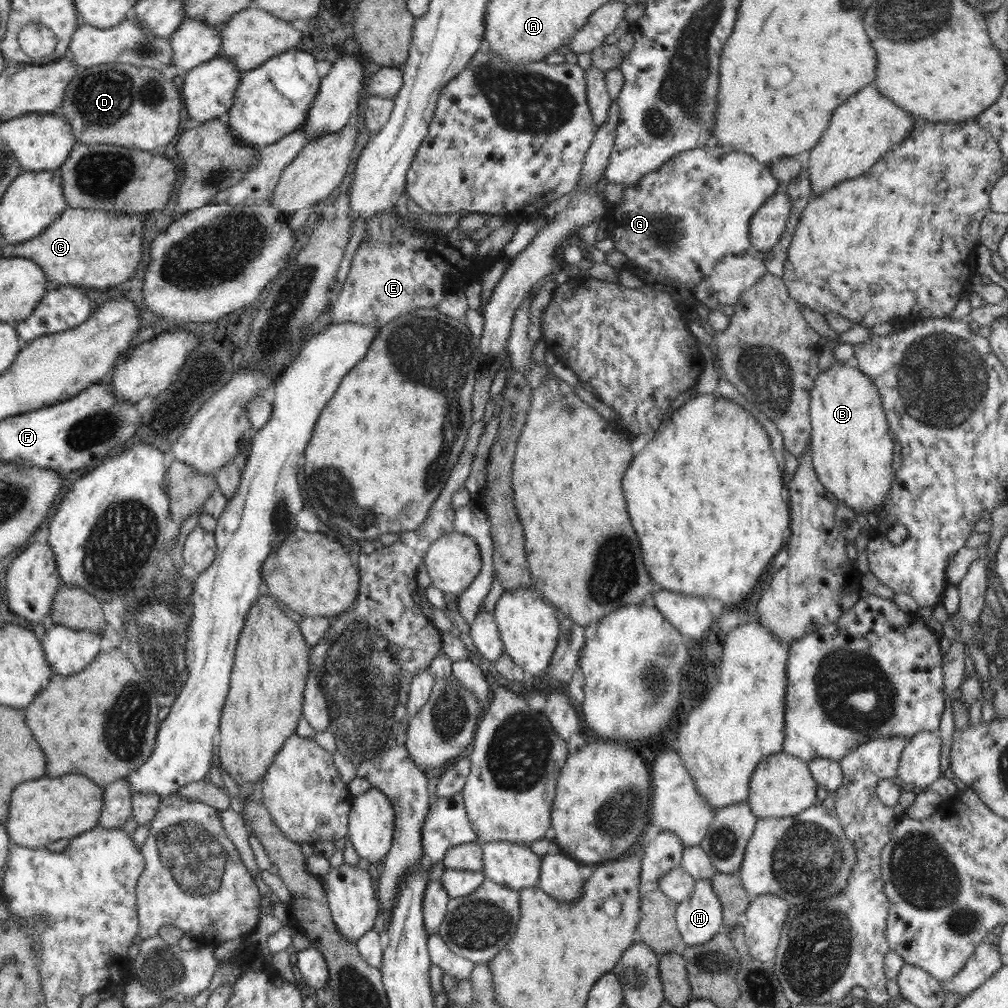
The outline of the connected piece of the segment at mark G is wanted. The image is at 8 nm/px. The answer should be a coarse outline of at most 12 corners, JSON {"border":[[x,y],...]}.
{"border":[[715,144],[606,184],[614,250],[690,316],[768,274],[749,222],[781,189]]}

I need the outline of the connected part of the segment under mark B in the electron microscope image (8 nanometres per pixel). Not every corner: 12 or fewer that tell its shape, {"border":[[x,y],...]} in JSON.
{"border":[[836,360],[811,392],[811,462],[836,502],[882,511],[894,440],[878,387]]}

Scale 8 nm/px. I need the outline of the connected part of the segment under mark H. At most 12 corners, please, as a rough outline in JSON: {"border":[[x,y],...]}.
{"border":[[710,879],[695,880],[675,919],[684,947],[704,944],[724,916]]}

